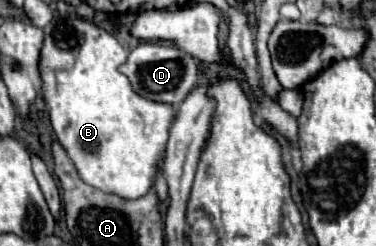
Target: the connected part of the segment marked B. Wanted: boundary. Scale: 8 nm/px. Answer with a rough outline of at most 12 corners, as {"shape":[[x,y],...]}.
{"shape":[[79,16],[39,56],[51,126],[81,180],[135,200],[173,108],[135,94],[127,50]]}

